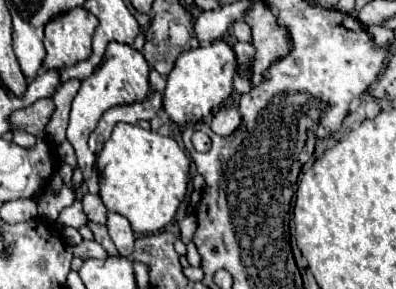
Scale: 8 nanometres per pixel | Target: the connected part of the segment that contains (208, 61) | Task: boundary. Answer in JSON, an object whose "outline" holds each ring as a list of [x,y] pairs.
{"outline":[[[214,41],[208,47],[196,47],[184,51],[170,75],[166,77],[166,89],[162,93],[162,109],[176,125],[210,121],[212,113],[218,109],[222,101],[232,93],[232,77],[236,73],[236,55],[232,47],[224,41]]]}

